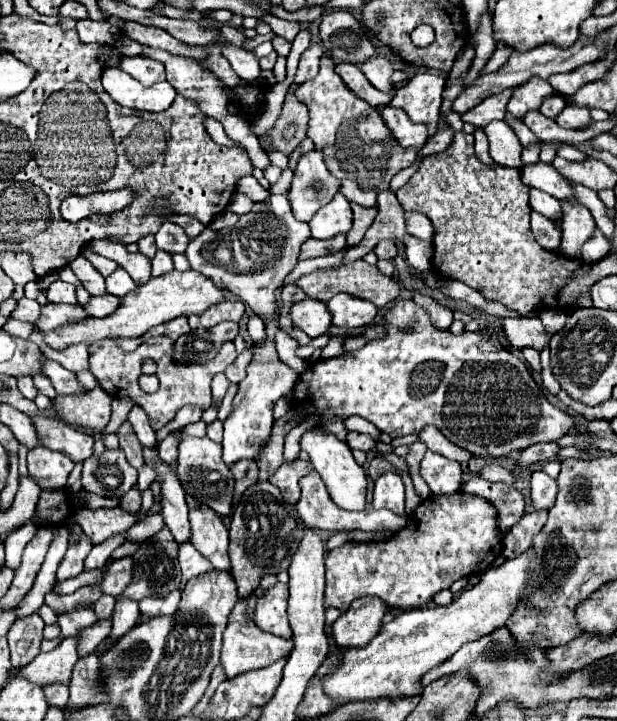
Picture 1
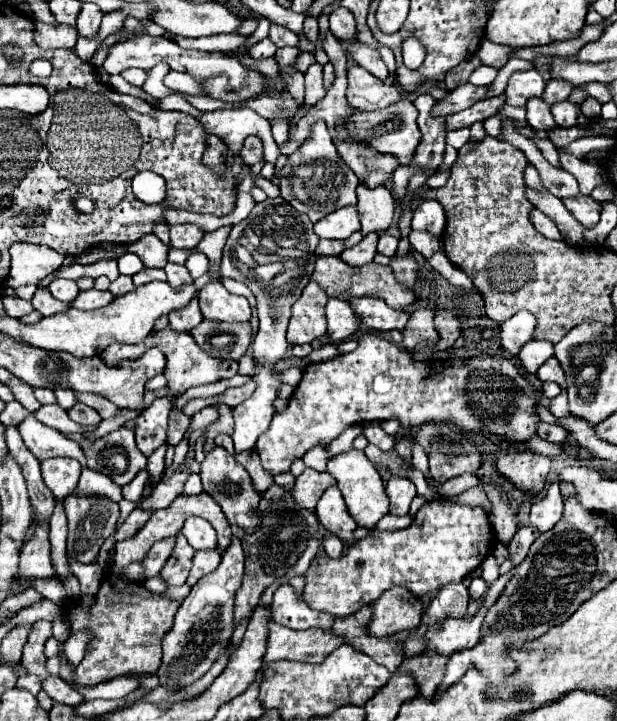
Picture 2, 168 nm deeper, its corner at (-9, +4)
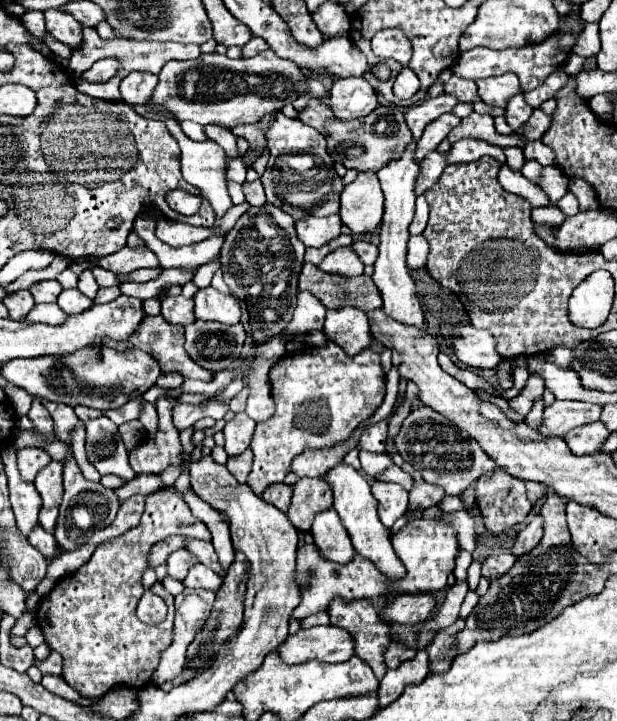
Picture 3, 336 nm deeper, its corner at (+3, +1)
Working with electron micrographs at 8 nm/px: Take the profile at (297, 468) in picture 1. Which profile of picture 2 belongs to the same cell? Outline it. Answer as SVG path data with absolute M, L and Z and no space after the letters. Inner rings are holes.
M306 468L294 482L292 486L292 498L308 508L308 510L314 510L316 508L316 502L320 498L320 494L324 494L324 490L328 486L334 484L334 478L328 474L328 472L318 472L318 470L312 470L312 468Z

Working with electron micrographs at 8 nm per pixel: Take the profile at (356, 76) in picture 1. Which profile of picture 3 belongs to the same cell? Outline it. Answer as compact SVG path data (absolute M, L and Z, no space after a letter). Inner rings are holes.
M348 77L334 81L330 89L330 109L336 119L350 121L366 117L376 107L376 93L364 77Z

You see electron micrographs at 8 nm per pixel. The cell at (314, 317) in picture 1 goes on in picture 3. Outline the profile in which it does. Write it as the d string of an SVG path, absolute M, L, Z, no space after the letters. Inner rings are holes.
M346 307L346 309L328 311L324 333L328 339L338 343L350 357L362 353L362 349L368 349L372 345L368 317L360 309Z

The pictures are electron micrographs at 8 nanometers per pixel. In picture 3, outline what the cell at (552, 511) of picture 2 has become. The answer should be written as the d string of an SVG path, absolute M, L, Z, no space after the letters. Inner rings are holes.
M534 515L530 519L530 523L526 525L526 529L522 529L518 533L518 539L512 547L512 553L516 559L520 559L524 553L532 551L538 543L540 543L540 537L542 537L542 515Z

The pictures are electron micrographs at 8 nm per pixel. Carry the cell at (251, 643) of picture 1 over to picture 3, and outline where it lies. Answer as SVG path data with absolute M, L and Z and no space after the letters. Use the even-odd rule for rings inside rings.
M312 627L290 635L278 653L288 663L344 663L354 655L354 637L340 627Z

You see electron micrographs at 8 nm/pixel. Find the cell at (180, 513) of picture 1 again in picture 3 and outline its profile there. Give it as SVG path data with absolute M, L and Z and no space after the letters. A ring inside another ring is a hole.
M190 537L186 541L188 541L186 543L186 549L192 555L196 555L200 559L200 563L204 563L206 567L210 567L214 573L224 575L224 569L220 567L220 561L218 561L216 551L214 551L214 547L212 547L210 541L200 541L200 539L190 539Z

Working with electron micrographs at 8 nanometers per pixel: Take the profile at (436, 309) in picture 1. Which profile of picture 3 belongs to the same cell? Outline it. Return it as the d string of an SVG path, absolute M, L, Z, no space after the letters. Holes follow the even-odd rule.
M304 263L300 271L300 291L308 291L326 309L342 309L342 307L356 307L362 309L364 313L372 309L382 307L382 297L380 291L376 289L372 277L360 275L360 277L340 277L340 275L330 275L320 271L312 263Z

